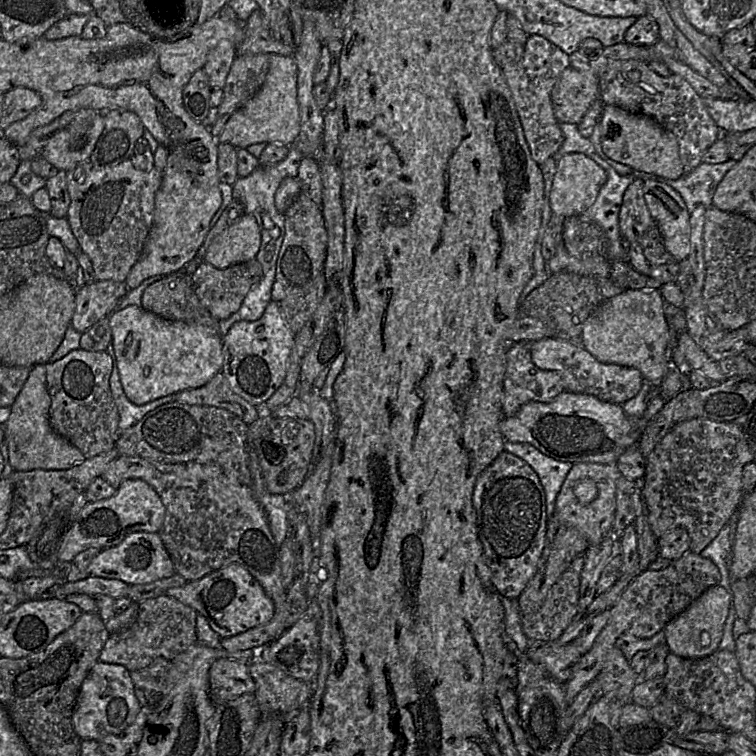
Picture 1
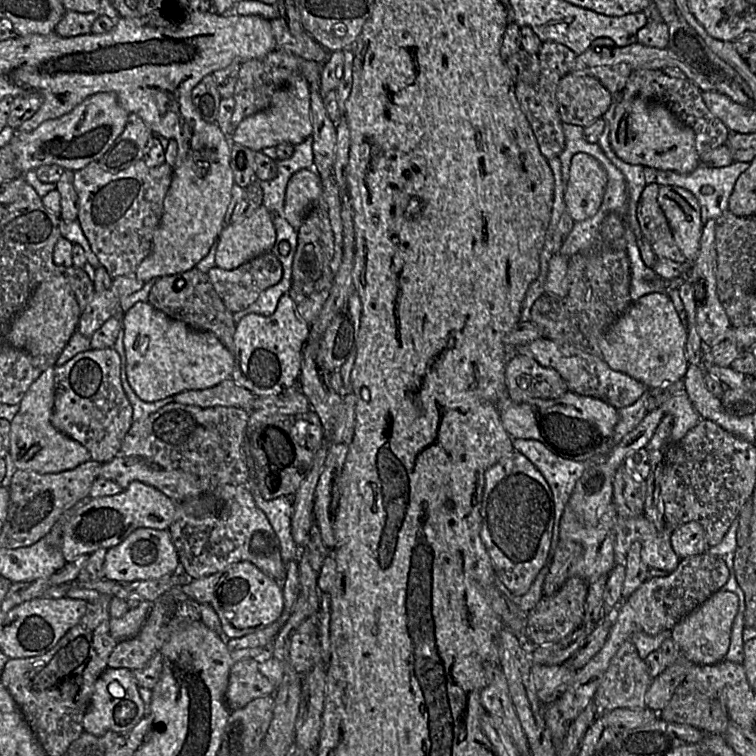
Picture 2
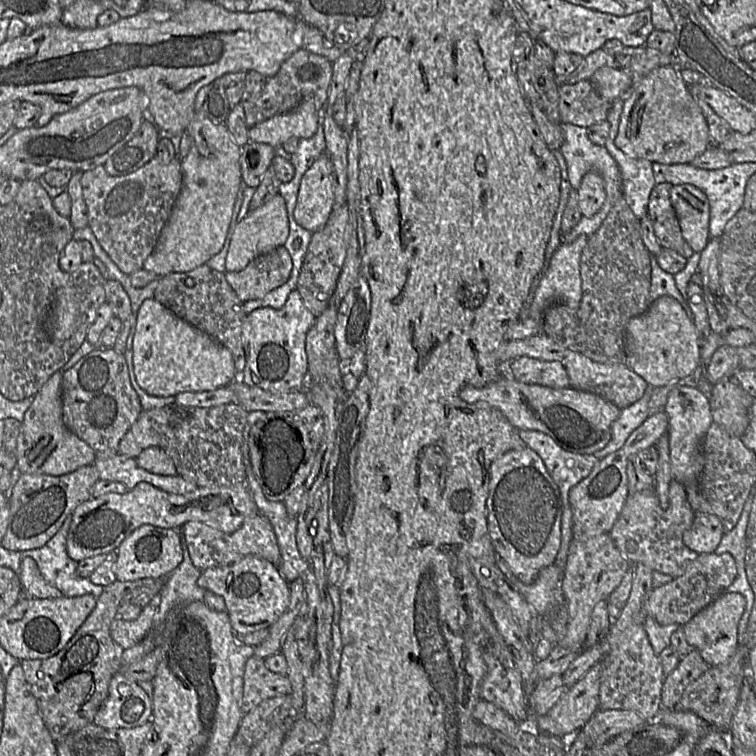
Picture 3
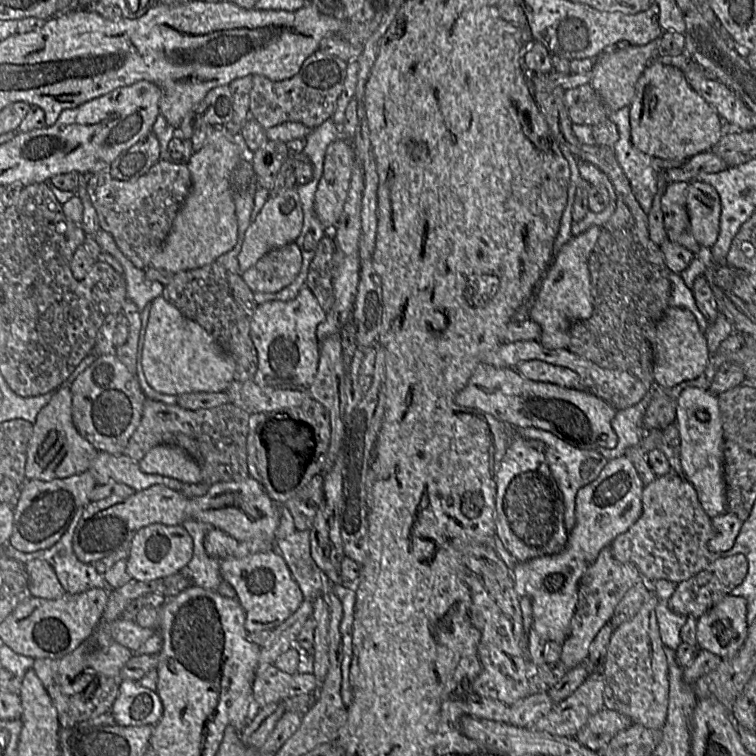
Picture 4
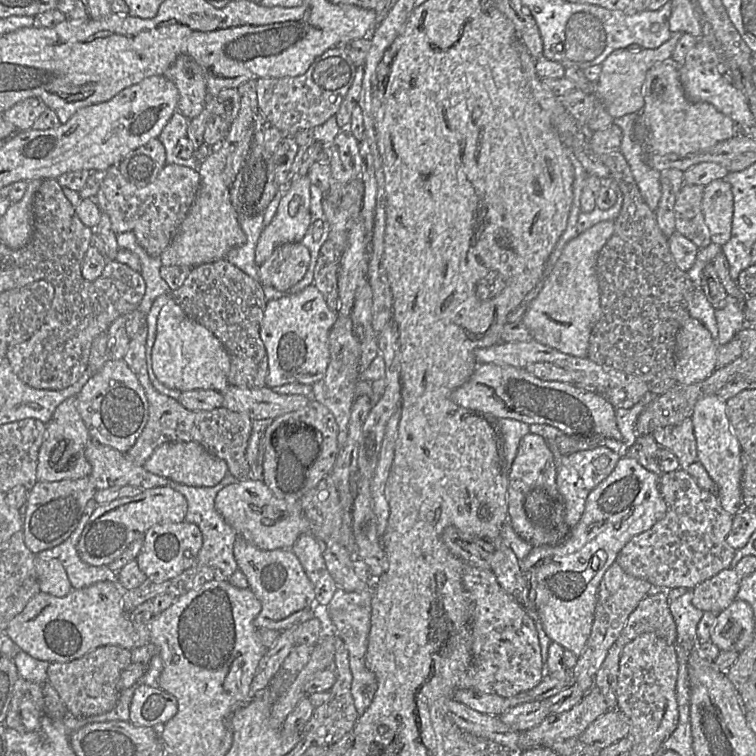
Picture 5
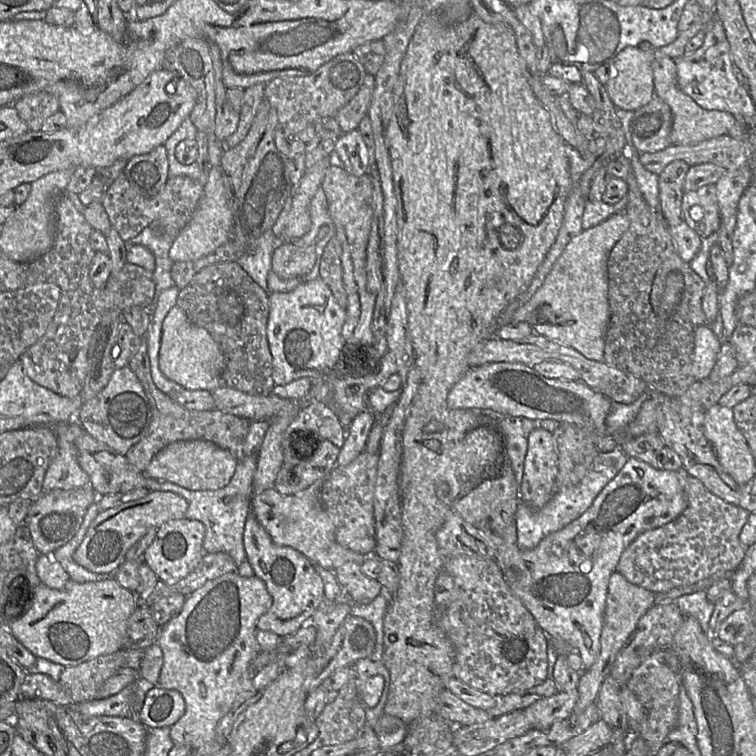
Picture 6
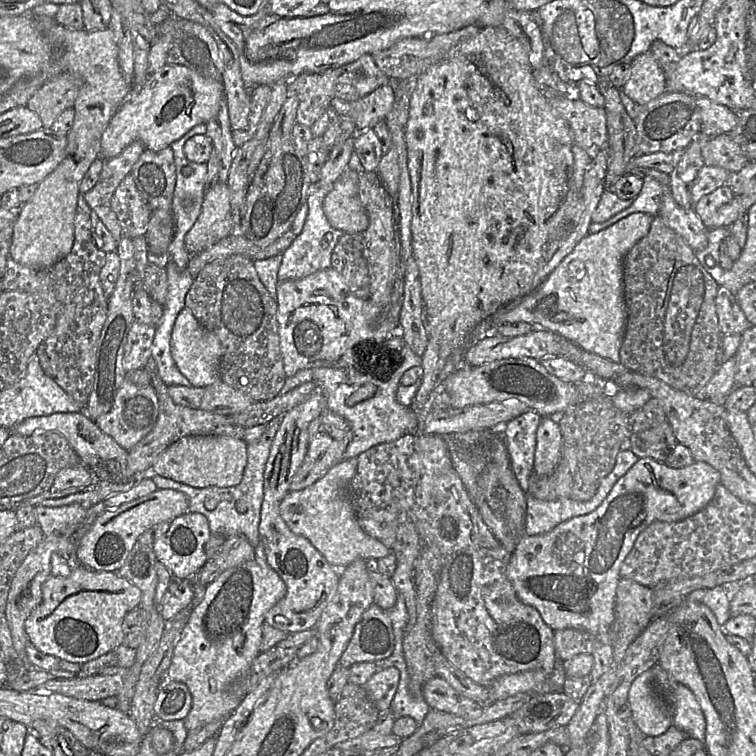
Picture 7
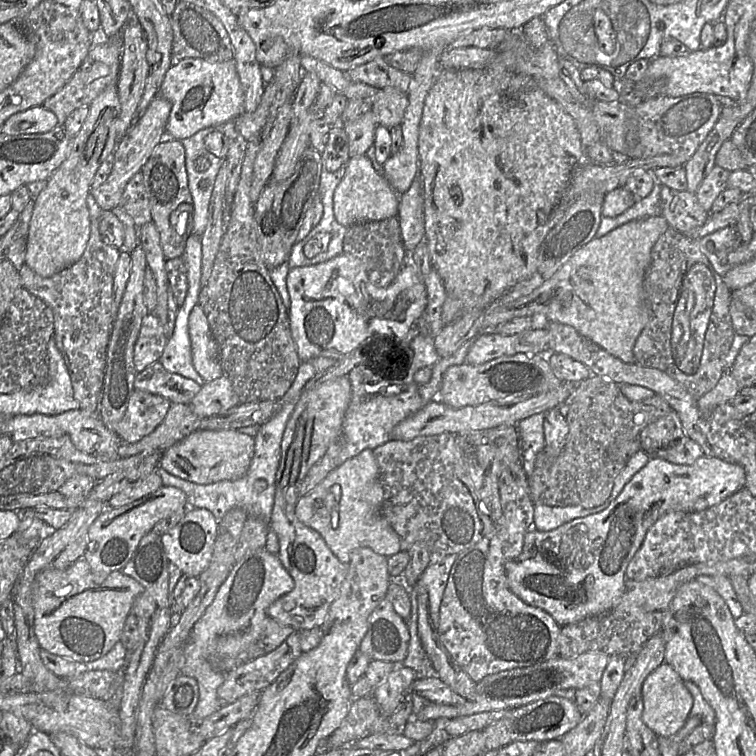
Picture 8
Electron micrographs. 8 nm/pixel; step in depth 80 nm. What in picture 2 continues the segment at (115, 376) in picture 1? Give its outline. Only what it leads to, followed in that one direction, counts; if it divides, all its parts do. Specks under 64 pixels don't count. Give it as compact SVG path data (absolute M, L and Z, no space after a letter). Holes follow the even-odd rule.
M122 328L119 332L118 339L115 342L113 348L119 353L121 358L121 381L124 392L133 408L133 422L146 418L163 406L174 401L174 396L168 396L162 400L154 402L144 402L133 391L126 376L126 355L124 350Z

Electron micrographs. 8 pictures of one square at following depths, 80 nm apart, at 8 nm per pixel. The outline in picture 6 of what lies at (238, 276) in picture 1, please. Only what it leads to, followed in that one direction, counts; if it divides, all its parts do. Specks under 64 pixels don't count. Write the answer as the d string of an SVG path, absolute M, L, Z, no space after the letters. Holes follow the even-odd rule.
M285 242L273 251L271 271L281 278L301 277L313 268L315 260L313 247Z

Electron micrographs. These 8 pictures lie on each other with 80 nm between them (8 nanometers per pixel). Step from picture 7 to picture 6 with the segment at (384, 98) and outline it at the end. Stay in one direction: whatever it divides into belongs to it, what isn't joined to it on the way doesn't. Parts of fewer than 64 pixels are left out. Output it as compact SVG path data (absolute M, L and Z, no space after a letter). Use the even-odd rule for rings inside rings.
M367 71L358 93L333 116L339 123L342 133L357 130L361 120L368 116L373 91L374 76Z

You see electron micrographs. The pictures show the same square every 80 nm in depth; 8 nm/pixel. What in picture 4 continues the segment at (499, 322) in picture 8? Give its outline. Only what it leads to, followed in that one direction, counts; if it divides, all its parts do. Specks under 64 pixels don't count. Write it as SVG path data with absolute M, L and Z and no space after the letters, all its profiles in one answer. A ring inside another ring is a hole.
M594 226L565 243L557 254L545 280L538 291L529 319L541 328L540 343L548 349L567 349L570 343L570 328L593 313L591 292L590 252L601 231Z

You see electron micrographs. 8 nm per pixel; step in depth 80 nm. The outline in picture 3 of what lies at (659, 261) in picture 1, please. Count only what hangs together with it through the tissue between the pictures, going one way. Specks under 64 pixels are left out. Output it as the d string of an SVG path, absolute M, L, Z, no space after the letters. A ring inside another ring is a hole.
M657 183L651 191L647 215L663 249L672 249L689 259L695 253L682 236L679 221L670 199L673 185Z

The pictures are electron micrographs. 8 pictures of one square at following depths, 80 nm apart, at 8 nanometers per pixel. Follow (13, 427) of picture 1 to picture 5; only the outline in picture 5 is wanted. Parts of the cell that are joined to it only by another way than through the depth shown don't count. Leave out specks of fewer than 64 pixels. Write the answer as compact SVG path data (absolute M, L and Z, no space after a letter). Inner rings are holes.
M68 398L62 402L45 426L45 437L38 455L38 481L52 482L88 477L92 467L85 456L85 449L92 438L76 409L75 398Z

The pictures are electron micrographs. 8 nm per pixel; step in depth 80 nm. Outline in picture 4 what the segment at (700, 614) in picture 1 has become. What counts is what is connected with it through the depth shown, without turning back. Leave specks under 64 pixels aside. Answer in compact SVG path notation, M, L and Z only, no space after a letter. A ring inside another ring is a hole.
M728 595L696 621L697 646L723 660L732 658L747 638L749 623L746 600Z

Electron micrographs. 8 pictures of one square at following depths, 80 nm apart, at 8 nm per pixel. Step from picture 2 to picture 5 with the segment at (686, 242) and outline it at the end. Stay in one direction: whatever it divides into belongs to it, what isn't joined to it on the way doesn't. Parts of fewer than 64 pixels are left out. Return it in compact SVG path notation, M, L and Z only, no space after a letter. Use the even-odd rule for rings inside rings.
M718 179L704 186L702 212L711 243L724 245L731 237L734 199L730 183Z

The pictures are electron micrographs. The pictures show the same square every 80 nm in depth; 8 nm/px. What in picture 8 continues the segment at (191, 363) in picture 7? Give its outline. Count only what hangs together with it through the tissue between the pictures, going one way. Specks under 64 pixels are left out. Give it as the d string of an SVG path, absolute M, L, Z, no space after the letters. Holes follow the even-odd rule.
M196 305L189 314L188 332L192 347L192 361L206 383L223 375L219 347L215 341L203 309Z

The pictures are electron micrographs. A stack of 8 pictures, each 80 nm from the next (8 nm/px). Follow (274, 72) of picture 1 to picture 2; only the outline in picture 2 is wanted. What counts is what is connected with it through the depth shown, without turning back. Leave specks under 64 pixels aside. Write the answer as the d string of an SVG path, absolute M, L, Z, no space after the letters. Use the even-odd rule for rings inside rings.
M298 76L286 87L274 93L266 109L244 118L235 127L229 139L234 144L240 144L255 151L260 151L283 143L290 143L296 146L307 138L311 138L312 131L310 86L305 78Z

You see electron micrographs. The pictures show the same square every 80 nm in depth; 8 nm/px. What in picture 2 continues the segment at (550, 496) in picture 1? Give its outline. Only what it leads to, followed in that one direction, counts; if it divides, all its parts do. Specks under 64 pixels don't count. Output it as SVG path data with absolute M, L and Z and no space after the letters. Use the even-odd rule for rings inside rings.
M512 438L515 451L527 457L549 484L555 508L556 523L560 523L565 506L587 464L562 458L541 442L533 439Z

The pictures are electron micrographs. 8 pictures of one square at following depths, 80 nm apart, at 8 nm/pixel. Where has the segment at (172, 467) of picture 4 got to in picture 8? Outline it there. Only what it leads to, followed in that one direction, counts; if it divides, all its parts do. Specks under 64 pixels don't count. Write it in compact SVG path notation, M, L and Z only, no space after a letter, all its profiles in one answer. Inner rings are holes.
M198 430L170 447L161 456L159 467L196 484L237 480L247 472L254 446L254 437L236 430Z

